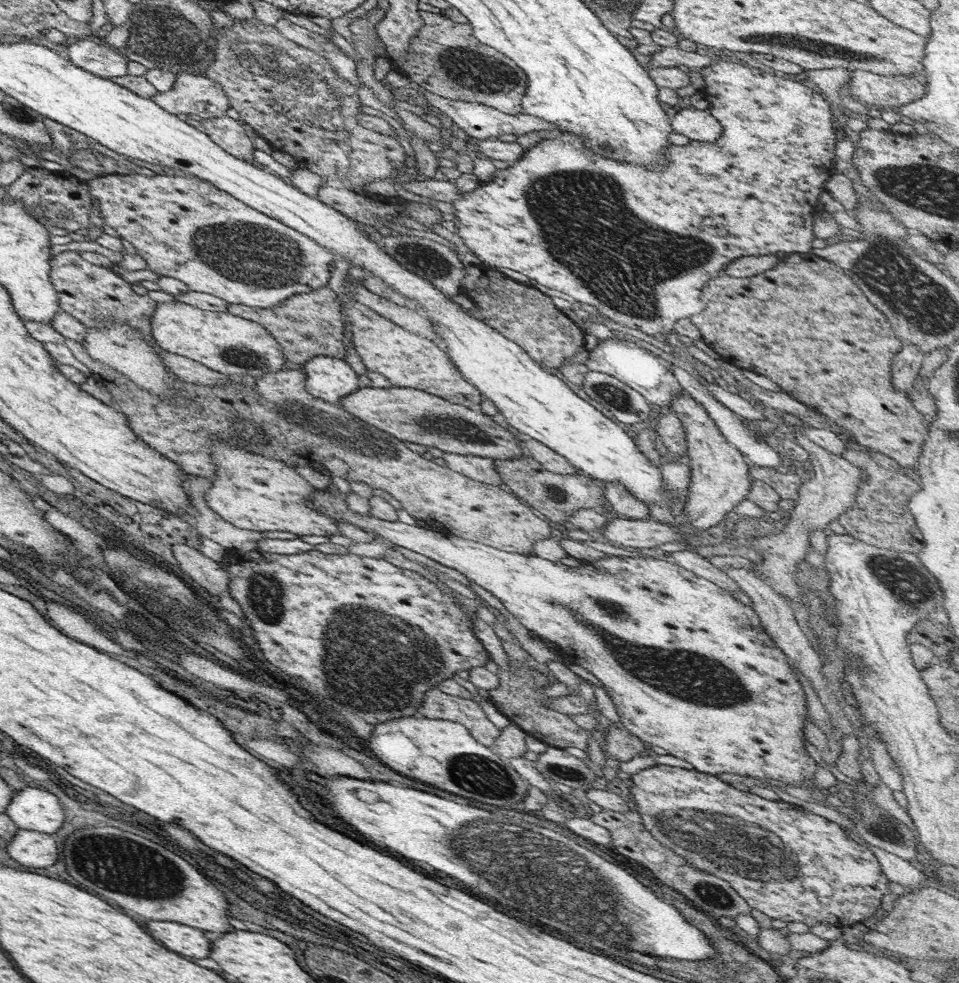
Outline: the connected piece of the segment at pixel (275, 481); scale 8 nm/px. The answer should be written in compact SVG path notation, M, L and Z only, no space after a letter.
M220 440L212 442L210 457L215 464L214 482L206 491L205 500L226 522L258 532L284 530L298 537L330 537L340 534L338 524L330 516L314 510L312 497L316 488L284 462L265 458L262 454L248 452L238 446L230 446Z

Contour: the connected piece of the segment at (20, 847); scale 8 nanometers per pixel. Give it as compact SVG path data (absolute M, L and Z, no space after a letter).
M18 828L14 838L8 841L7 850L16 862L30 868L54 866L60 856L58 844L50 834L22 828Z

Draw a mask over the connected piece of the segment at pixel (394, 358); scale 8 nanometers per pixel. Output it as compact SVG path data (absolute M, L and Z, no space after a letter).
M337 258L326 285L332 292L337 292L342 302L341 308L344 308L343 312L346 314L345 321L350 323L352 331L352 345L367 370L386 376L393 387L416 389L471 409L478 408L484 396L476 386L472 386L462 377L462 373L458 371L458 367L453 364L441 345L411 334L393 324L388 318L370 310L368 306L356 302L348 295L344 296L340 285L346 279L348 270L350 270L350 261Z

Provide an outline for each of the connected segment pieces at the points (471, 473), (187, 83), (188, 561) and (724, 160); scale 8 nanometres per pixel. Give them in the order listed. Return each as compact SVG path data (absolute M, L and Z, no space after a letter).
M450 452L444 453L442 458L446 463L446 468L452 472L489 485L500 486L503 483L500 473L496 471L494 459Z
M179 71L175 77L170 90L151 97L158 106L179 116L197 114L203 119L226 116L230 97L220 83L187 71Z
M174 542L173 555L178 566L212 596L229 596L230 577L220 562L212 560L198 549Z
M719 57L713 58L713 64L699 69L699 72L706 83L703 95L712 101L709 111L722 125L720 138L714 142L691 141L686 146L670 146L666 150L664 160L654 168L602 158L586 148L582 136L562 133L556 138L542 140L525 150L522 158L513 162L512 168L498 169L492 180L482 182L475 190L464 193L460 200L456 198L452 202L457 234L468 246L468 250L490 267L502 266L516 270L528 276L531 281L564 292L581 303L590 304L601 314L608 316L610 321L613 320L626 328L640 330L652 337L665 334L668 340L675 338L677 322L690 319L696 312L702 312L703 306L694 306L700 302L700 294L694 294L694 290L702 290L708 280L720 276L733 260L744 256L770 256L776 252L785 252L788 255L811 252L812 240L815 238L813 217L821 210L820 193L824 191L826 180L830 180L830 177L838 172L834 167L837 137L832 123L836 108L833 108L822 95L805 86L804 82L780 78L754 67L720 60Z

